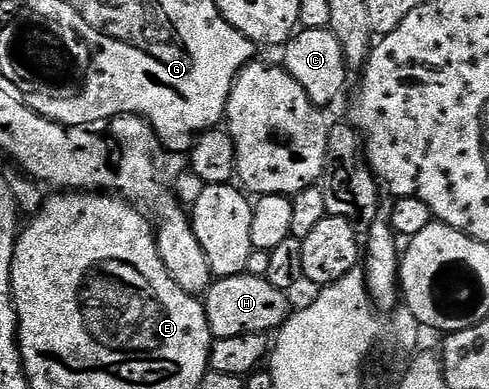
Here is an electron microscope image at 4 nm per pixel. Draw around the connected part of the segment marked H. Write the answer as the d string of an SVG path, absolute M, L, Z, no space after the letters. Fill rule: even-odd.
M248 271L234 277L218 277L203 295L209 331L214 338L244 333L272 334L288 319L291 306L286 290L271 287L264 277L253 277Z

